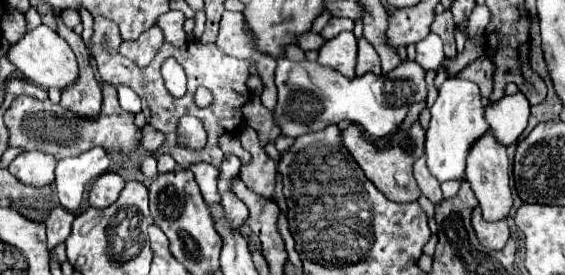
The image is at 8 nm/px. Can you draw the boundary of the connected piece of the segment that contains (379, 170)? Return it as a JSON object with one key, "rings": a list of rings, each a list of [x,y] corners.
{"rings":[[[413,124],[413,128],[409,132],[401,132],[401,134],[397,132],[395,136],[391,136],[391,140],[385,148],[377,148],[371,142],[367,142],[355,126],[347,126],[341,132],[341,142],[347,148],[347,152],[353,156],[353,160],[359,164],[359,168],[365,172],[365,176],[389,200],[413,202],[421,196],[417,182],[413,178],[413,162],[415,162],[415,158],[423,156],[423,142],[425,142],[425,130],[419,124]]]}

